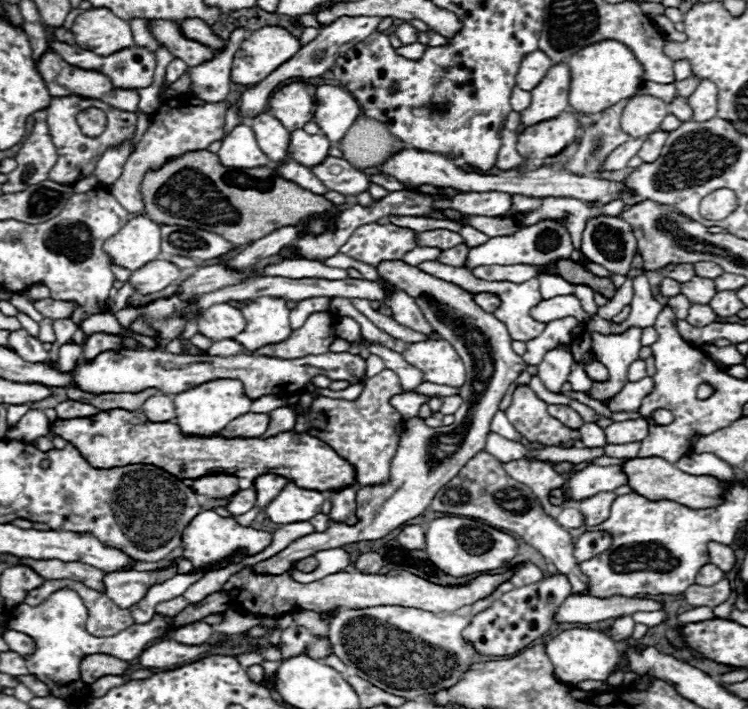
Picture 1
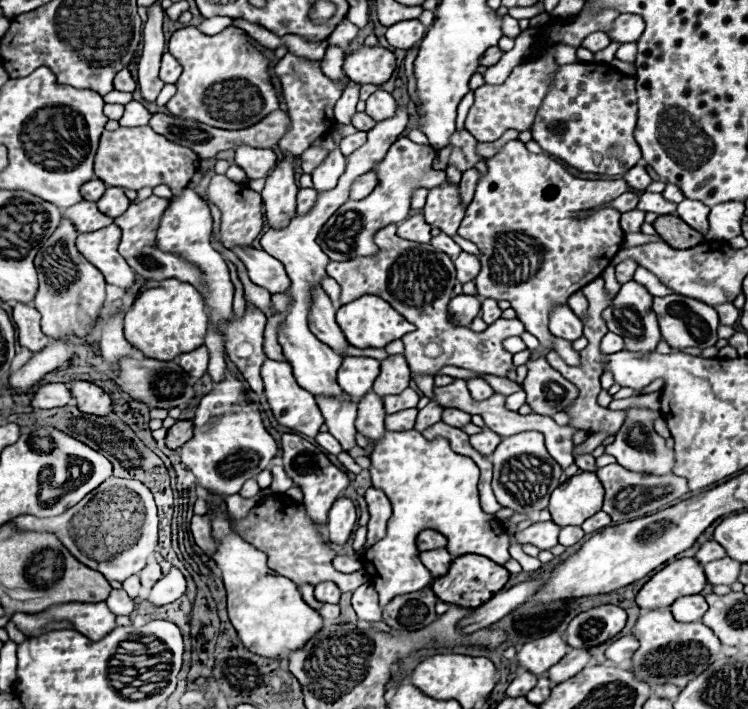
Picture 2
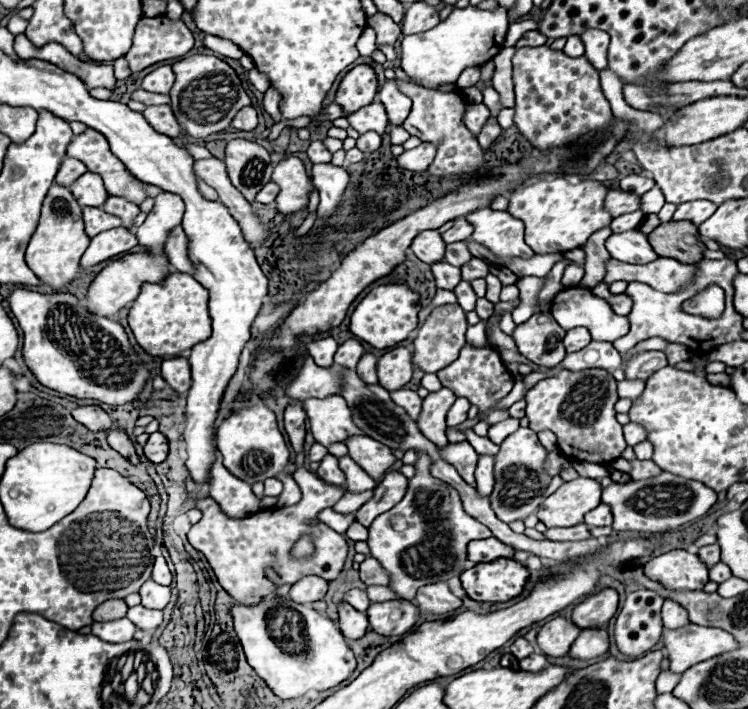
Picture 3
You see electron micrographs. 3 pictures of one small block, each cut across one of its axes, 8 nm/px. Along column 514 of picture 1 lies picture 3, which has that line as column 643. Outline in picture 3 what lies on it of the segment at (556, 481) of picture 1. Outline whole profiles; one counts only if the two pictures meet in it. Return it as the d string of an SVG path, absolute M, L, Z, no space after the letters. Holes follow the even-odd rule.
M632 460L632 472L630 476L634 480L644 480L644 478L654 478L662 470L652 462L652 460Z

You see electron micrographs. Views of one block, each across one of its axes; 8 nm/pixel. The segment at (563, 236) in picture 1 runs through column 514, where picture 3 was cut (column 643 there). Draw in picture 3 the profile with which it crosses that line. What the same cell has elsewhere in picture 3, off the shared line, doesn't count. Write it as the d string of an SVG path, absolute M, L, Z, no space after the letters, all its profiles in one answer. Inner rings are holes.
M640 230L612 234L606 240L606 248L614 260L626 264L648 264L658 258L648 242L648 236Z

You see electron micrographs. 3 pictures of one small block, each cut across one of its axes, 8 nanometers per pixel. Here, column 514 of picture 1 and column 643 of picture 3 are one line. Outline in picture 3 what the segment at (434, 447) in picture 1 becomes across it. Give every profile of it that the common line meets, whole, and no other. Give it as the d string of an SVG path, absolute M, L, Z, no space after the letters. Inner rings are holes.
M642 352L638 356L634 356L630 362L626 362L626 378L628 380L648 380L650 374L654 374L656 370L668 366L668 360L664 356L664 352Z

